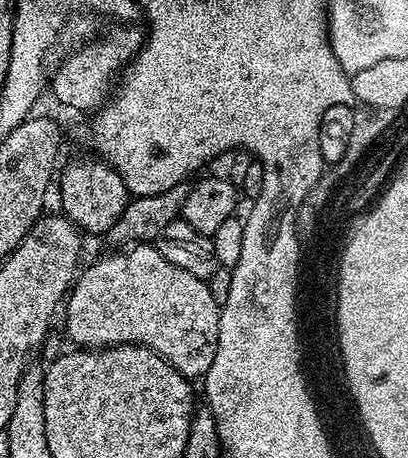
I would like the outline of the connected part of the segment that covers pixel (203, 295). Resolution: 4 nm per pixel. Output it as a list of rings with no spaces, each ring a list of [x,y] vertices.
[[[135,244],[130,248],[124,249],[122,252],[115,252],[119,254],[107,254],[104,258],[99,258],[87,271],[84,269],[82,273],[76,277],[66,299],[65,299],[65,310],[67,306],[67,338],[72,343],[70,344],[75,348],[102,348],[105,346],[134,346],[136,344],[141,346],[148,346],[153,352],[157,352],[159,355],[166,360],[177,372],[184,374],[189,380],[202,379],[204,374],[209,372],[209,364],[213,364],[213,356],[217,356],[217,332],[219,331],[219,311],[221,307],[217,304],[217,300],[213,300],[213,292],[211,291],[210,285],[204,279],[193,276],[190,272],[185,272],[185,268],[177,268],[177,264],[169,264],[169,260],[165,260],[165,256],[161,256],[161,252],[153,244]]]

